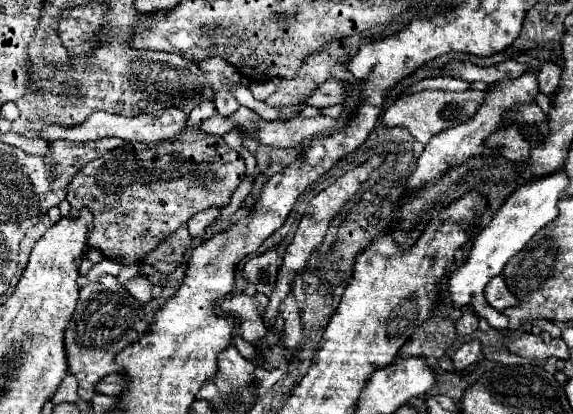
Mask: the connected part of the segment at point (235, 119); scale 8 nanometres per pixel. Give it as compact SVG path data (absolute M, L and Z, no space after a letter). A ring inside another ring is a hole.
M240 106L232 116L228 116L228 118L224 118L224 116L220 116L220 114L214 114L212 118L208 118L208 120L204 120L202 124L200 124L200 130L204 132L204 134L208 134L208 136L224 136L228 130L240 130L240 132L244 132L244 136L246 138L256 138L262 146L272 146L272 148L294 148L294 146L298 146L298 144L302 144L306 138L310 138L310 136L316 136L316 134L320 134L322 130L330 130L330 128L334 128L334 124L336 124L336 120L334 118L326 118L326 116L316 116L316 118L302 118L302 116L294 116L294 118L288 118L288 120L274 120L274 122L268 122L268 120L264 120L264 118L260 118L256 112L252 112L252 110L248 110L248 108L244 108L244 106Z

